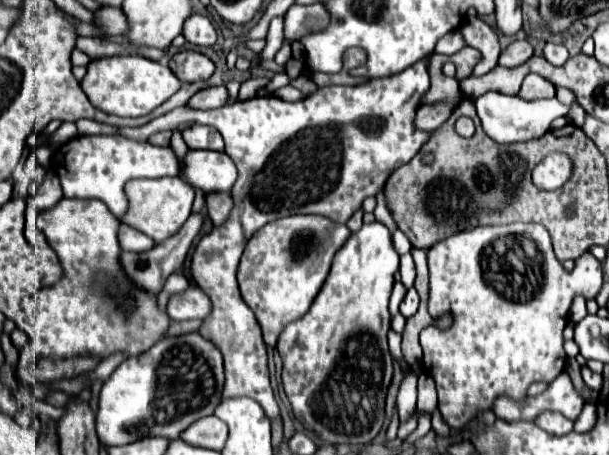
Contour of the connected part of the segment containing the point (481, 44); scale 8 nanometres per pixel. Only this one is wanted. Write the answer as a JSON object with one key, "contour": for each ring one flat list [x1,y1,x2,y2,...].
{"contour":[[470,17,460,29,466,45,478,49,482,53,480,63,474,67,472,75,486,75,490,71,490,63,498,61,500,55,500,43,498,43,498,33,490,29,482,19]]}

